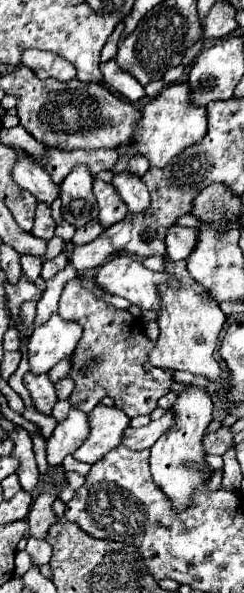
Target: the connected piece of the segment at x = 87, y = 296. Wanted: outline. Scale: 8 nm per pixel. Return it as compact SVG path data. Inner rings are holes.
M79 275L65 285L57 311L63 319L77 321L83 327L83 337L73 355L73 369L69 371L69 377L75 379L75 391L71 395L73 405L91 411L103 397L111 397L127 417L149 415L157 407L159 397L169 393L175 385L173 371L151 365L149 351L155 341L149 341L143 328L135 326L135 317L99 299L91 289L83 287Z

